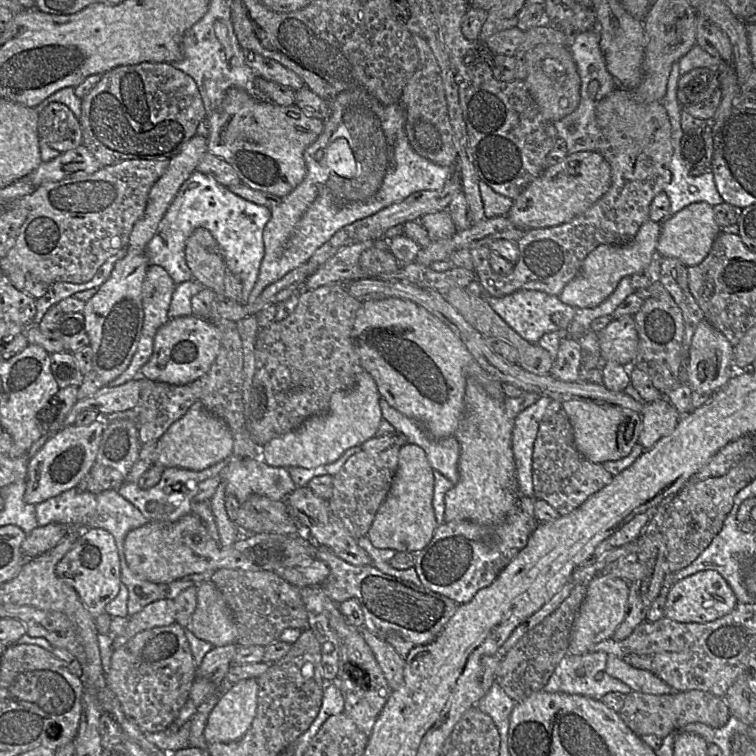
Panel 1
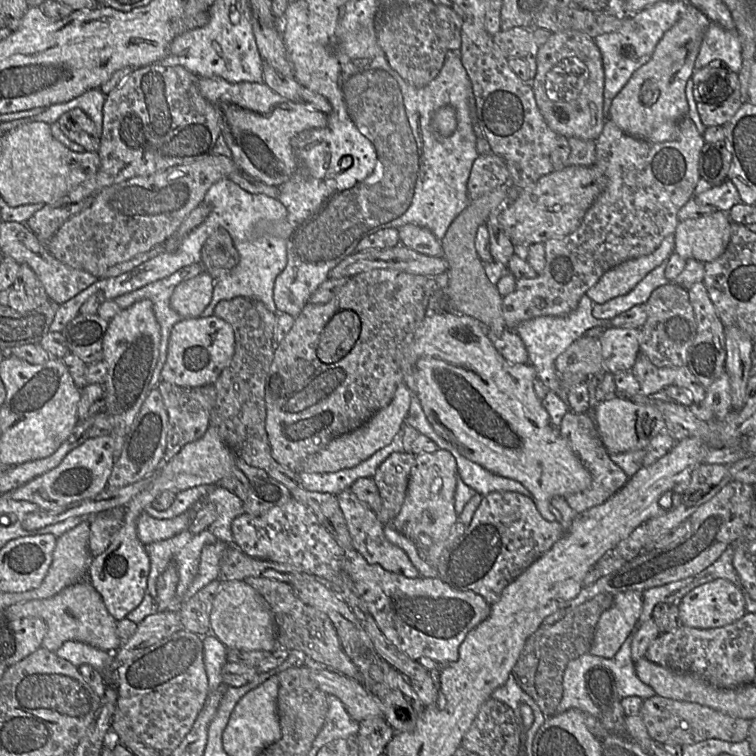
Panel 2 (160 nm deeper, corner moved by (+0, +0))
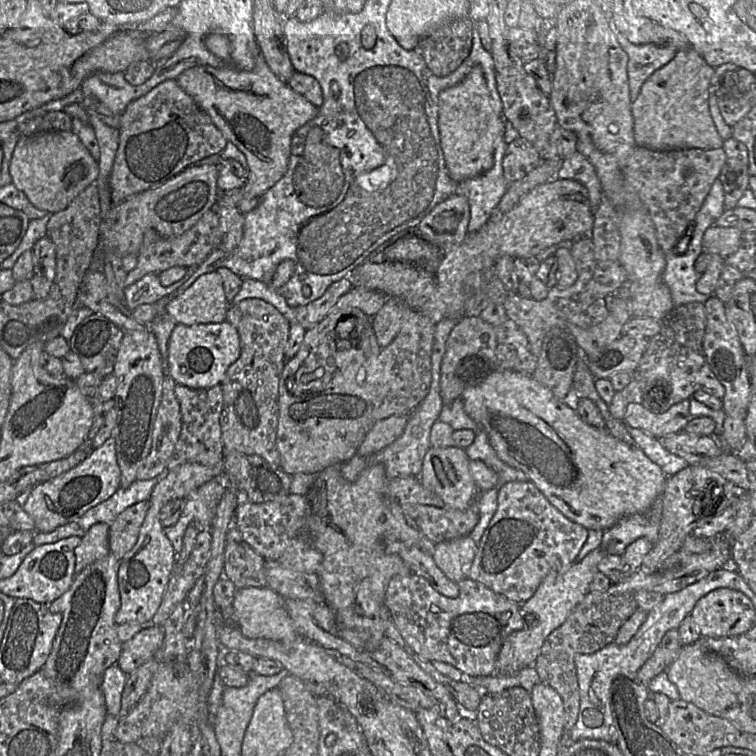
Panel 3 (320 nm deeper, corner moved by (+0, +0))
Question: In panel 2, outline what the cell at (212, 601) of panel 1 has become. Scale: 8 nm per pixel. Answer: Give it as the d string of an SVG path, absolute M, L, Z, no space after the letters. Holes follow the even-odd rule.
M222 580L213 601L210 625L211 633L226 648L271 652L278 647L276 625L269 604L244 580Z

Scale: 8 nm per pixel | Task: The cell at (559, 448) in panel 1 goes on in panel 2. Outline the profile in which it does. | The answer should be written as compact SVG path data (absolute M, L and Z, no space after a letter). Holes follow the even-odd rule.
M569 411L564 415L557 429L568 441L571 449L579 457L592 477L592 483L589 489L564 497L567 504L574 511L581 513L604 503L625 485L628 476L610 458L608 451L599 437L594 419L590 413L576 414Z

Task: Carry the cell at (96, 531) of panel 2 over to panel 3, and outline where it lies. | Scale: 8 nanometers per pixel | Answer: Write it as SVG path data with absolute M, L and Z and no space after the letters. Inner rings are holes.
M148 501L136 503L126 508L108 525L109 552L116 559L121 559L136 544L148 509Z

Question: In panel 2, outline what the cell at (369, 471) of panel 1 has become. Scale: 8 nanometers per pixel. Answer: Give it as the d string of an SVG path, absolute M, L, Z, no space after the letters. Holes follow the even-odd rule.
M394 452L373 476L382 502L381 511L376 511L376 515L384 525L390 524L404 503L415 458L412 452Z

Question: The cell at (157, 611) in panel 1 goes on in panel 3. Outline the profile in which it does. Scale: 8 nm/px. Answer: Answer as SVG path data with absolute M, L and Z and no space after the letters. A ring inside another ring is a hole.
M162 626L143 627L131 639L122 643L118 666L126 674L149 661L162 645L164 629Z

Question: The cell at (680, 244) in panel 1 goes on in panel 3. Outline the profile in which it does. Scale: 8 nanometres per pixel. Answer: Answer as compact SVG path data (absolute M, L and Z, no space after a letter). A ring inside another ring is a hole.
M713 225L703 234L702 247L704 252L726 258L734 254L740 247L743 231L736 227Z

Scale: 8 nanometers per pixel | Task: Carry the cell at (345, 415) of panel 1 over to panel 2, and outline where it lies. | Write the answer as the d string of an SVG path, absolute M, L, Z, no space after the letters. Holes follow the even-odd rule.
M404 384L399 385L388 406L376 412L357 429L334 438L319 452L309 455L301 463L300 472L334 472L344 468L351 468L385 448L392 443L405 424L405 419L414 396Z

